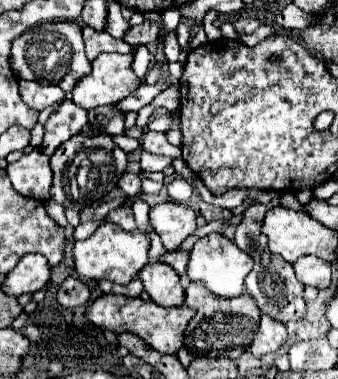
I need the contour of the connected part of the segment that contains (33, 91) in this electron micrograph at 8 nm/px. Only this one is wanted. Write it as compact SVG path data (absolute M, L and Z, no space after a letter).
M19 80L19 94L23 102L37 112L65 100L65 92L59 86L41 86L35 82L25 82L25 80Z

